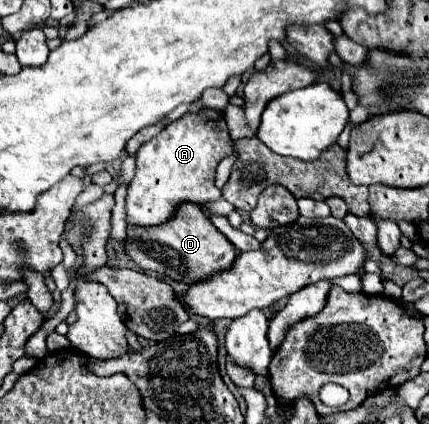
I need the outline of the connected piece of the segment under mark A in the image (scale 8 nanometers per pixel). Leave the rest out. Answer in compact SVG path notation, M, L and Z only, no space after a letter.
M206 108L170 122L158 136L142 144L136 154L136 174L126 194L126 224L158 226L170 220L186 202L204 204L222 198L222 192L214 186L214 174L218 162L230 154L230 134L222 112Z

